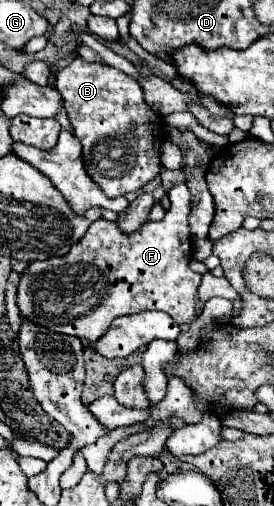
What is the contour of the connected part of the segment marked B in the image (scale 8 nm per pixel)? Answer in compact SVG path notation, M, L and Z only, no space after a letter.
M75 58L55 78L75 136L83 146L85 170L105 196L117 198L135 192L159 174L159 148L165 140L165 122L145 102L137 78L109 64L85 62L83 58Z

